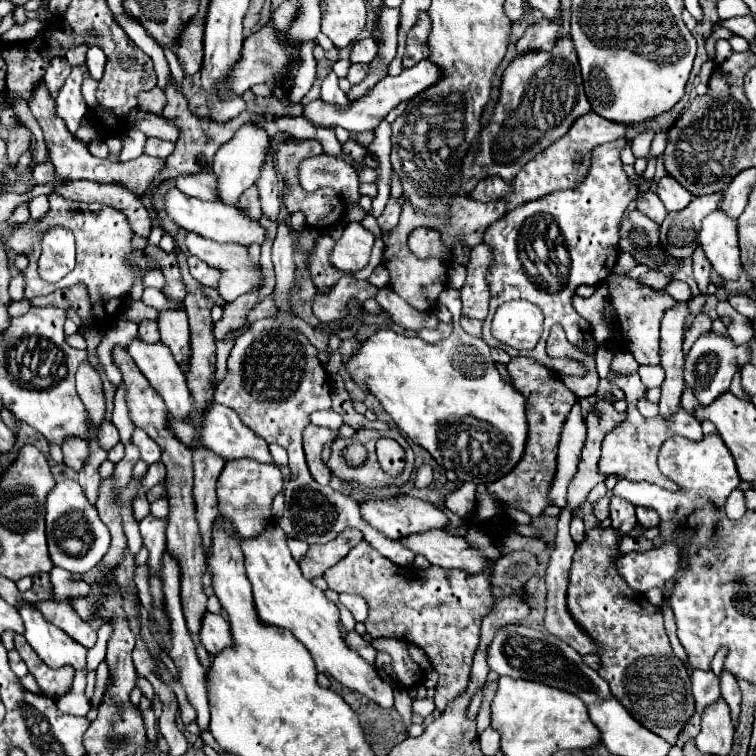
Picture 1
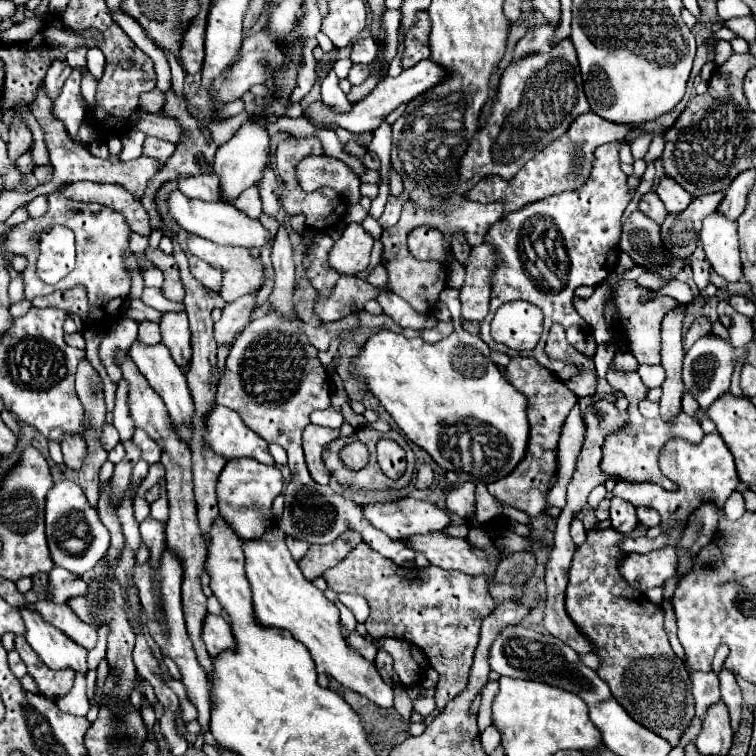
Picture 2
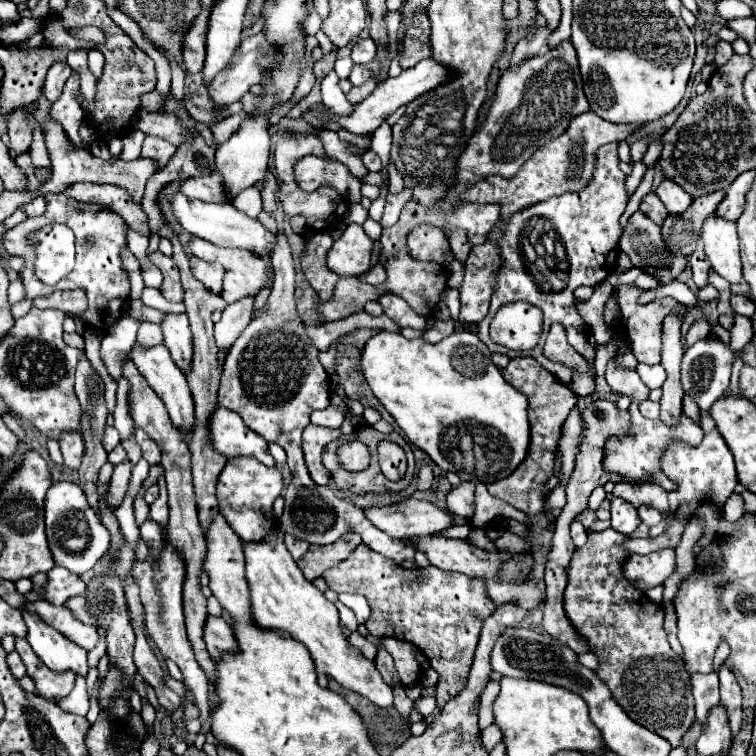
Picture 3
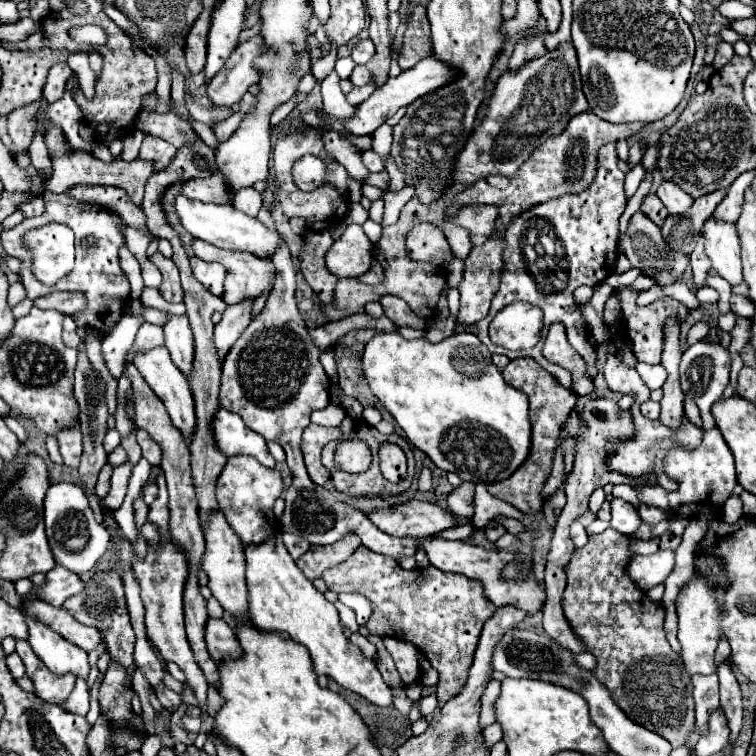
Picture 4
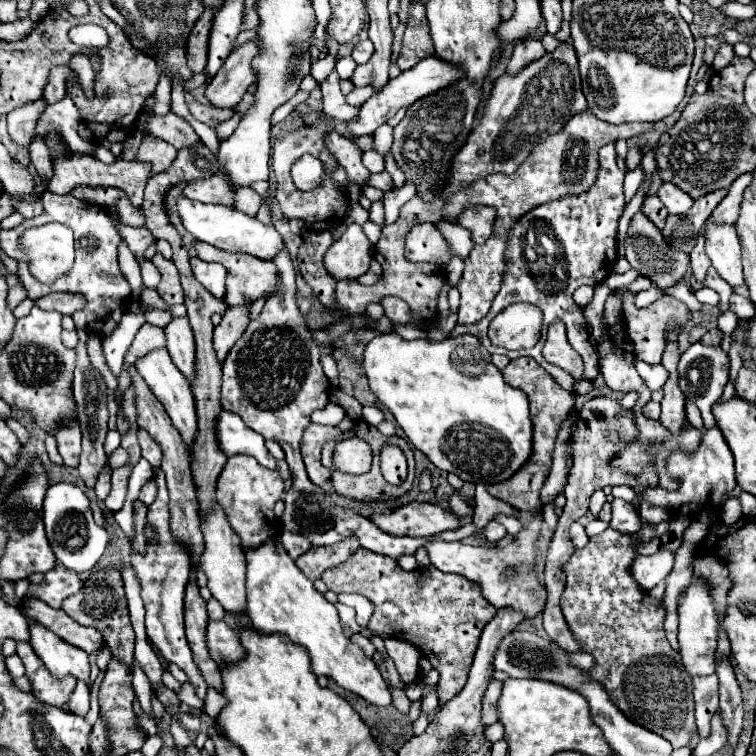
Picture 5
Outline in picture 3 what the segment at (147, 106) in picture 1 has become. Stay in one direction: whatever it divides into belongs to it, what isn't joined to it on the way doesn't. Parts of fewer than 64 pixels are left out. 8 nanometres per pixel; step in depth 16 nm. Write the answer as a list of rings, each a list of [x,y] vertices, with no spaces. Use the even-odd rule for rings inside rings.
[[[156,90],[148,92],[146,96],[142,96],[142,108],[146,112],[156,112],[158,106],[160,106],[160,94],[156,94]]]

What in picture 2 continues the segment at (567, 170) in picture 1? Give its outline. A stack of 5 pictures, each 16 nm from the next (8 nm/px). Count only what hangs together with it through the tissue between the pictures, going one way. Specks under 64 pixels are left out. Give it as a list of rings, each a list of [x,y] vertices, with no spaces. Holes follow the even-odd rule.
[[[586,112],[572,120],[572,124],[564,136],[552,140],[548,146],[538,150],[536,156],[532,160],[528,160],[524,164],[524,168],[520,168],[520,172],[512,180],[504,180],[502,176],[486,176],[472,190],[468,190],[464,194],[464,198],[472,200],[472,202],[500,202],[500,204],[504,204],[502,218],[506,218],[510,212],[514,212],[522,206],[528,206],[532,202],[544,200],[548,196],[554,196],[554,194],[560,194],[566,190],[578,190],[590,178],[594,150],[606,142],[616,142],[616,140],[626,138],[626,134],[634,128],[636,128],[634,124],[612,124],[612,122],[596,116],[594,112]]]

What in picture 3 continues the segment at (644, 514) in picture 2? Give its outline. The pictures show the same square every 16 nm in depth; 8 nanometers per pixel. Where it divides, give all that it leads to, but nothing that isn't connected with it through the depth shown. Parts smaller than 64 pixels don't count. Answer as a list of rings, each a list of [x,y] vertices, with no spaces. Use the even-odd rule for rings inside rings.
[[[640,506],[640,508],[638,508],[638,516],[640,516],[640,520],[642,520],[644,524],[648,524],[648,526],[656,526],[656,524],[662,520],[660,512],[656,512],[656,508],[648,508],[648,506]]]

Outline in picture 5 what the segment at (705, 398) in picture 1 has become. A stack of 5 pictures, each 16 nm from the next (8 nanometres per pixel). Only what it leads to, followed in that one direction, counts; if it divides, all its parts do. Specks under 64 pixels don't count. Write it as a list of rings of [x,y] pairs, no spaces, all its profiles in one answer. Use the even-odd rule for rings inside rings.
[[[700,342],[692,344],[678,360],[678,386],[684,392],[684,396],[688,400],[692,400],[704,418],[704,426],[712,428],[714,416],[712,416],[712,406],[720,400],[722,390],[726,386],[728,380],[728,368],[730,368],[730,358],[722,348],[712,348],[712,346],[704,346]]]

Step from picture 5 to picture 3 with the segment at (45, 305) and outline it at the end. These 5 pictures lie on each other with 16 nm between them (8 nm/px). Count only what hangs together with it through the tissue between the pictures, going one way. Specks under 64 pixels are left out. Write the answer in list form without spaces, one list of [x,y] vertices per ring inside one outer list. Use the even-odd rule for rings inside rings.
[[[68,290],[68,292],[52,292],[48,296],[36,298],[34,306],[38,308],[54,308],[54,310],[64,310],[66,314],[82,314],[88,306],[86,294],[82,290]]]

